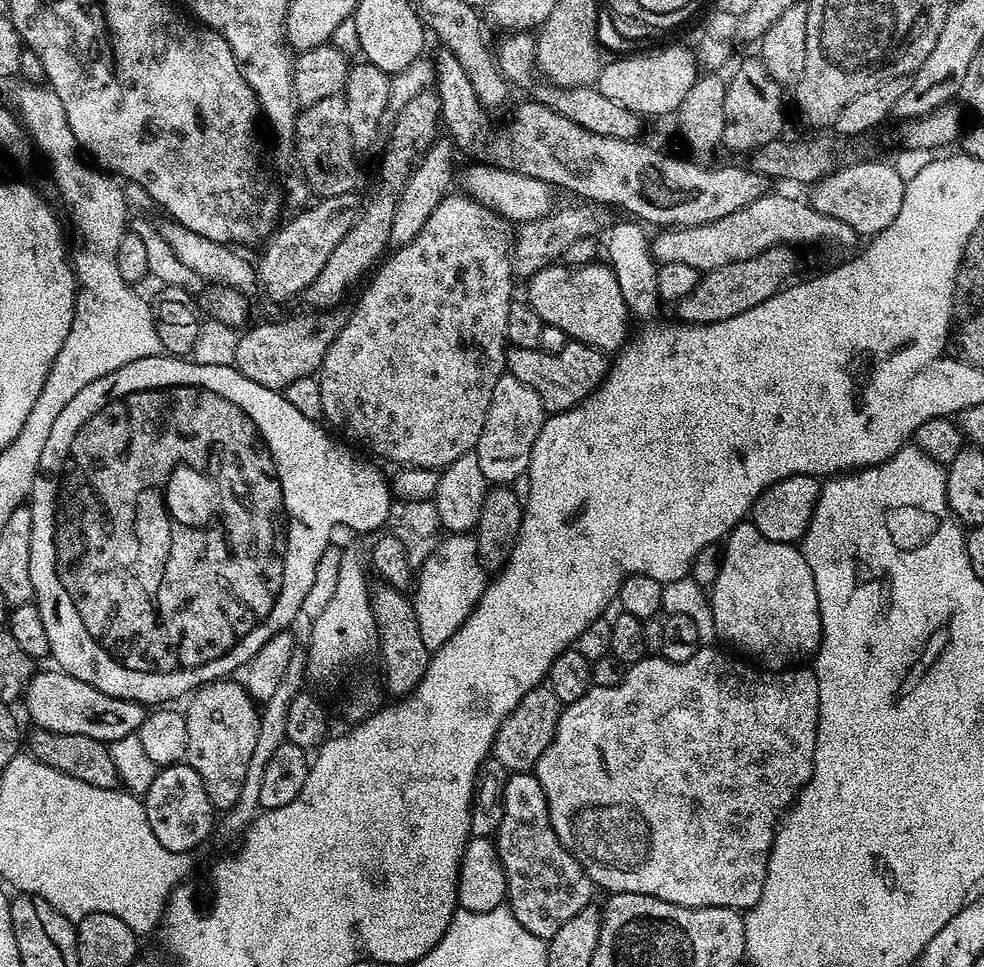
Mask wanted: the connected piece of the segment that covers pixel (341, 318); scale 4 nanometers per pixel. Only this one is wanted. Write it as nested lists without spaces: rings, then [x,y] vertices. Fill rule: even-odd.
[[[304,310],[297,316],[276,320],[273,324],[256,324],[249,332],[240,332],[238,351],[234,353],[235,367],[250,382],[266,386],[275,392],[283,392],[290,382],[298,378],[316,376],[321,371],[326,350],[342,330],[346,316],[340,310]]]

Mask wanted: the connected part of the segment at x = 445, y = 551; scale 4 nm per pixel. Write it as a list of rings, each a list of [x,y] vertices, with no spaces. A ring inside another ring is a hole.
[[[453,533],[439,543],[432,555],[419,567],[412,593],[412,605],[422,642],[430,651],[440,649],[472,613],[488,584],[488,574],[480,562],[475,537]]]

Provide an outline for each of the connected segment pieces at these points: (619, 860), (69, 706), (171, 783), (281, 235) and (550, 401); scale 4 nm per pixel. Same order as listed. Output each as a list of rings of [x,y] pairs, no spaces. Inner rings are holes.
[[[701,646],[694,658],[686,658],[686,662],[670,662],[659,654],[648,654],[625,671],[618,686],[593,686],[586,694],[582,694],[582,698],[578,698],[578,702],[563,705],[554,738],[542,758],[538,758],[534,771],[538,782],[542,782],[542,790],[546,790],[554,834],[558,834],[562,846],[566,846],[569,854],[584,867],[597,889],[605,888],[608,894],[646,894],[687,908],[747,910],[758,902],[766,882],[768,851],[776,837],[777,823],[807,784],[814,766],[818,730],[818,678],[808,666],[757,670],[751,663],[724,652]]]
[[[55,666],[49,668],[49,672],[37,671],[33,675],[22,697],[22,705],[35,727],[58,734],[86,734],[86,738],[107,744],[139,731],[148,713],[145,705],[135,700],[116,699],[112,695],[102,694],[90,686],[90,682],[81,682]]]
[[[186,762],[159,769],[154,782],[150,782],[150,790],[143,792],[142,799],[146,810],[146,822],[150,822],[154,838],[158,838],[158,842],[162,842],[166,850],[195,853],[195,848],[212,832],[214,809],[210,802],[210,794],[206,794],[206,786],[202,786],[198,770],[194,770]]]
[[[356,192],[326,196],[317,199],[313,208],[298,213],[293,220],[285,219],[267,237],[268,245],[260,256],[260,264],[258,260],[255,265],[259,291],[264,291],[272,300],[288,300],[303,294],[310,282],[322,274],[322,266],[326,266],[326,258],[330,258],[334,246],[346,238],[362,208],[362,200],[358,197]]]
[[[569,342],[558,352],[542,352],[539,348],[513,347],[509,347],[506,352],[507,375],[518,378],[518,382],[526,382],[526,386],[530,386],[530,390],[534,390],[534,394],[538,394],[538,398],[544,404],[545,413],[548,414],[565,412],[576,407],[577,404],[583,404],[604,381],[604,377],[608,375],[609,367],[609,357],[600,349],[575,342]]]

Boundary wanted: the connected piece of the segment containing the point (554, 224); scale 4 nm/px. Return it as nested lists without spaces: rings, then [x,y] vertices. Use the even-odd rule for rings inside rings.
[[[576,202],[573,208],[564,208],[561,212],[559,209],[541,220],[519,225],[514,232],[515,275],[530,278],[538,270],[557,263],[563,257],[564,251],[573,242],[578,242],[578,238],[599,237],[609,227],[608,212],[609,209],[602,204]]]

